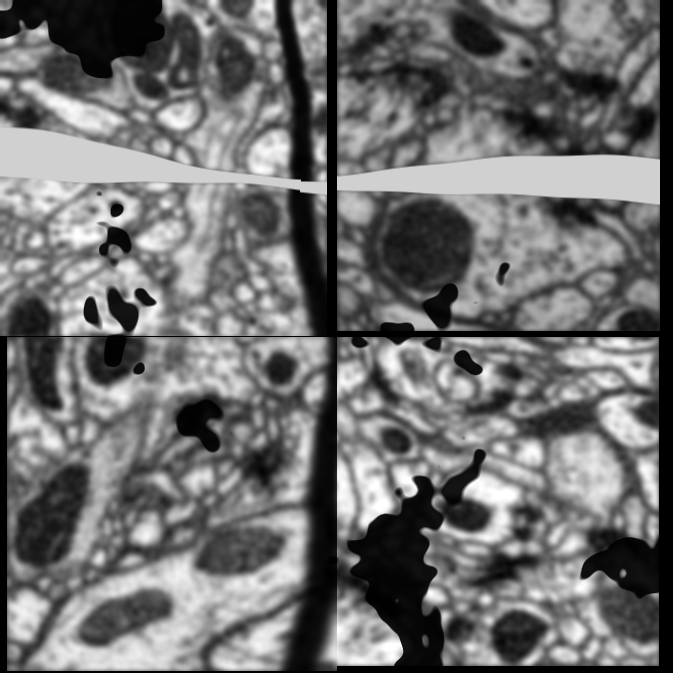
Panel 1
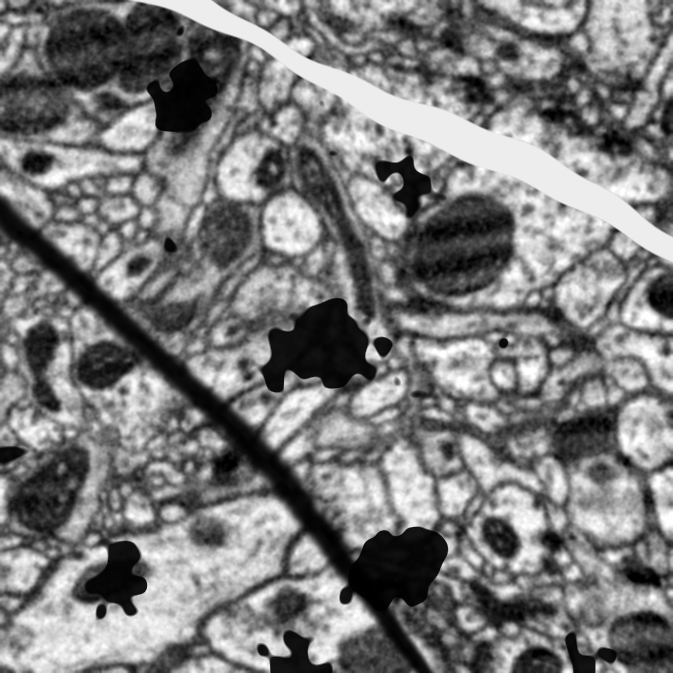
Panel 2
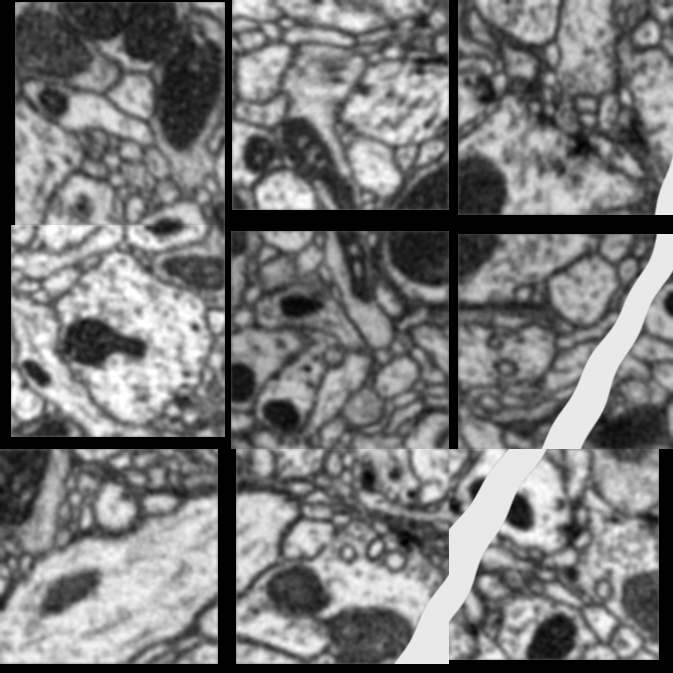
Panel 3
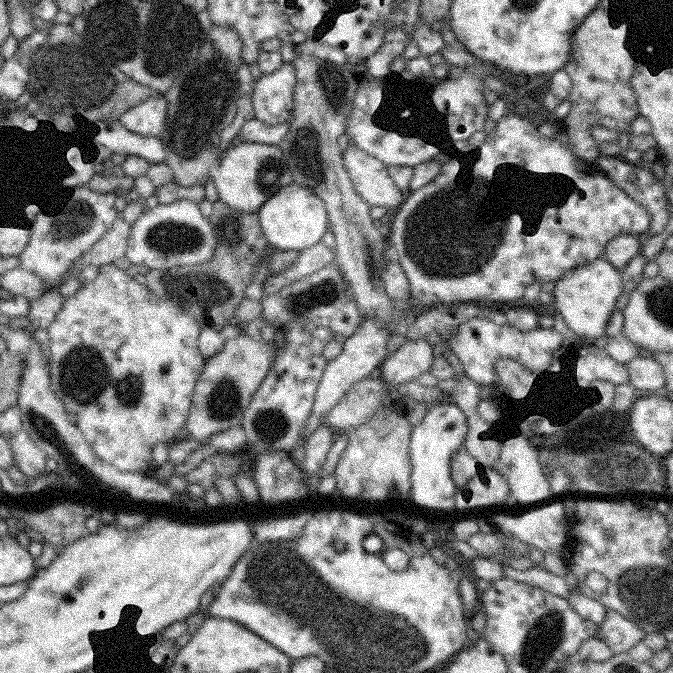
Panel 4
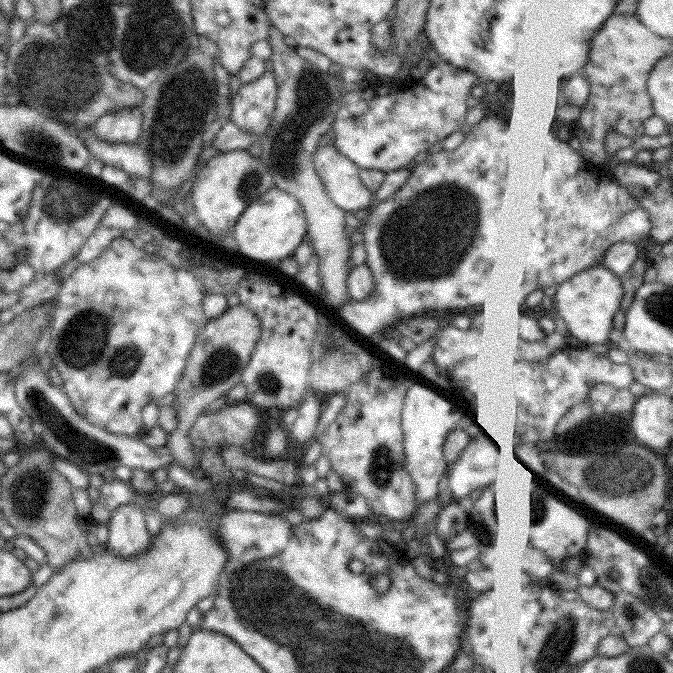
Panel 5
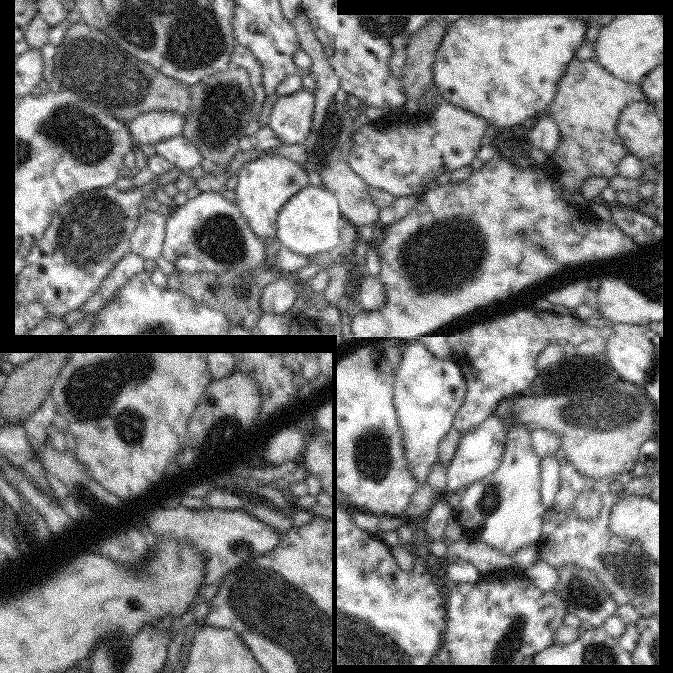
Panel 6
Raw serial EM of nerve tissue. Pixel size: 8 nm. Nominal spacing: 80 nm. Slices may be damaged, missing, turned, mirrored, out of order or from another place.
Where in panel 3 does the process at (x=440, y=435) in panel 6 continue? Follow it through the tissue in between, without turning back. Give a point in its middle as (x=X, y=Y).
(x=430, y=459)

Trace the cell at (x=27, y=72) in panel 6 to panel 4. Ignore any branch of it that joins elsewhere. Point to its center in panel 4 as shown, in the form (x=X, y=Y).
(x=12, y=81)

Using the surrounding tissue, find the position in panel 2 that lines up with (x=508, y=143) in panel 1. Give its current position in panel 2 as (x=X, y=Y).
(x=546, y=139)

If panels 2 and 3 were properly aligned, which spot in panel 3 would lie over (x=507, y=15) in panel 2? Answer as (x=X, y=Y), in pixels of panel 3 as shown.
(x=505, y=18)

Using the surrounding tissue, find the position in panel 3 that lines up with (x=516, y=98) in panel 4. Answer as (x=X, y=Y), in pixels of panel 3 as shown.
(x=517, y=74)

